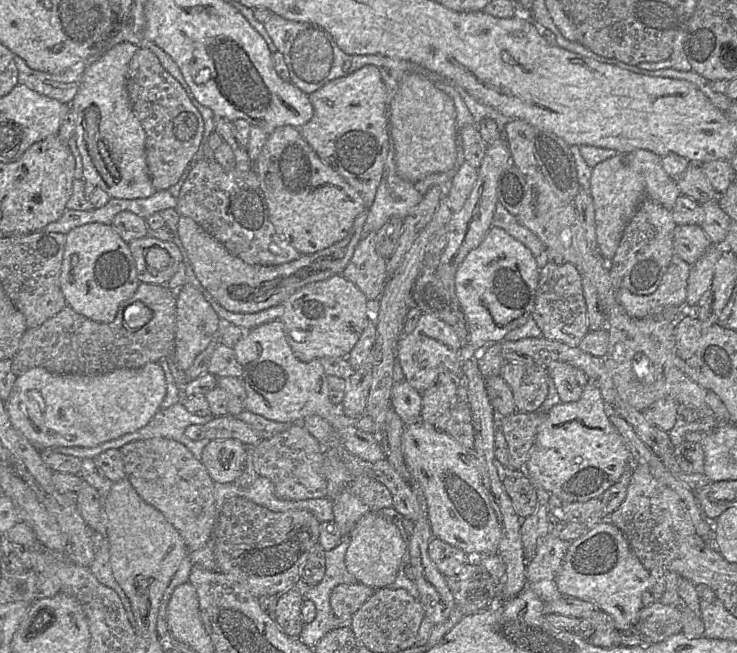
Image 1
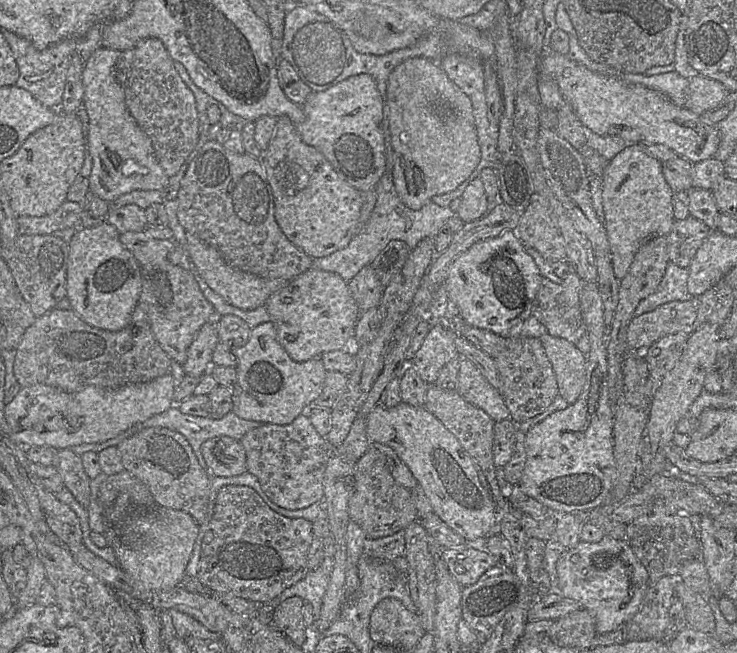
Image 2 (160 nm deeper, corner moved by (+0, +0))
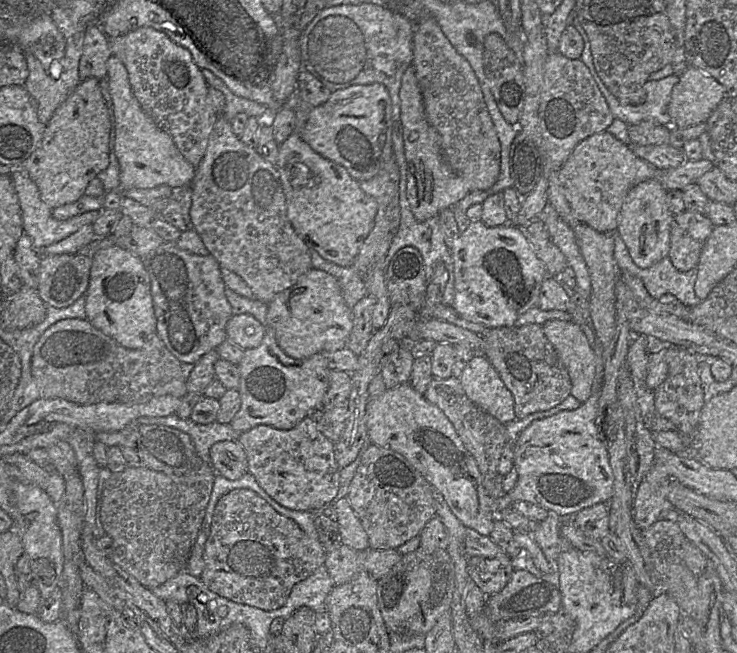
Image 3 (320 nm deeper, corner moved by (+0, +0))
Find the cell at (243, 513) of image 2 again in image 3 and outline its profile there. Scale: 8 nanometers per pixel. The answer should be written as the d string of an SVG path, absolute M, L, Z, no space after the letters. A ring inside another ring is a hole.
M233 489L216 504L210 535L205 544L205 566L200 580L210 591L232 602L273 611L285 605L296 584L325 567L327 555L319 540L308 537L295 521L279 514L256 492Z

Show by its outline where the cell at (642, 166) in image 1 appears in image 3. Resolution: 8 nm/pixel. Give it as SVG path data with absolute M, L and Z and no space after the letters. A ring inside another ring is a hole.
M657 179L638 183L626 195L618 217L617 233L639 268L649 268L668 256L673 215L667 203L667 190Z

